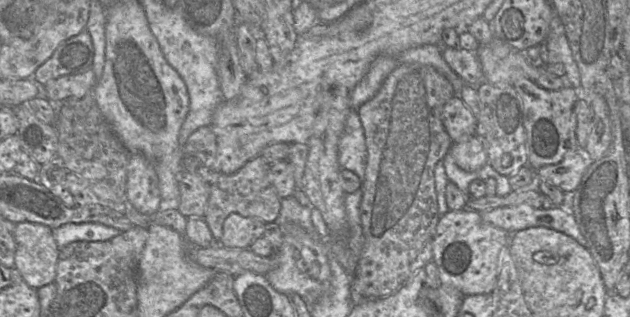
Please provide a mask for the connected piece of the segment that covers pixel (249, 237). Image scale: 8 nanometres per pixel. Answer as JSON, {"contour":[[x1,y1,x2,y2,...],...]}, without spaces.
{"contour":[[230,214,223,223,221,239,214,244,226,248,249,248,255,240,263,237,265,224,257,218]]}

